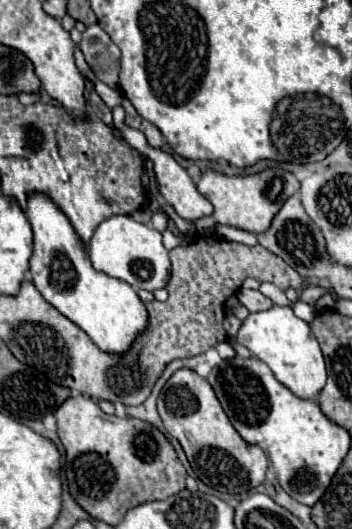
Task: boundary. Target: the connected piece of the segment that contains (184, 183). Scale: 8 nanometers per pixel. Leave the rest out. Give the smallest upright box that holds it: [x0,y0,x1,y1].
[113,106,213,222]

